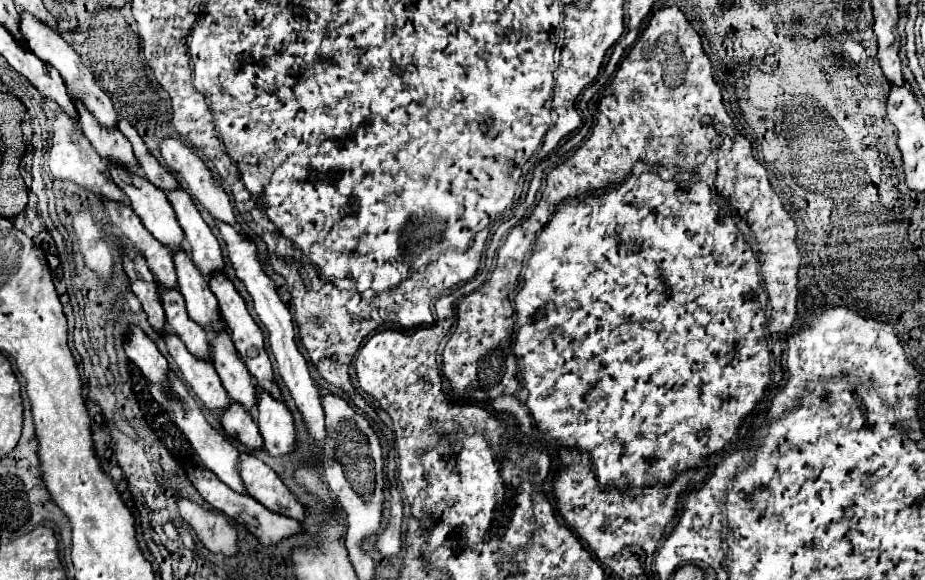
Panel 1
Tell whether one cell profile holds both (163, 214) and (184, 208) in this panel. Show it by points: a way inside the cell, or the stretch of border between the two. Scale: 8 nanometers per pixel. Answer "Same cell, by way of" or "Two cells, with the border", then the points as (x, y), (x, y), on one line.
Two cells, with the border (166, 192), (167, 199), (171, 202), (175, 215), (177, 215), (179, 220), (179, 225), (181, 225), (185, 232), (186, 249)

